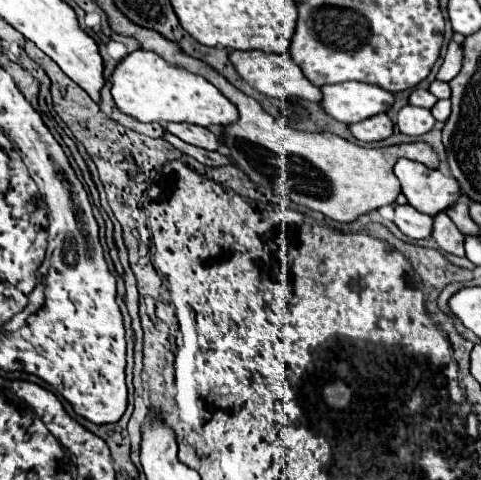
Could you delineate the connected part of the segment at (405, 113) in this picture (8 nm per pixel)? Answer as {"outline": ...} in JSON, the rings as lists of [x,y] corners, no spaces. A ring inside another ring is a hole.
{"outline":[[[406,105],[400,109],[398,113],[398,129],[404,135],[424,135],[428,131],[434,129],[436,119],[432,117],[430,111],[414,107],[414,105]]]}

